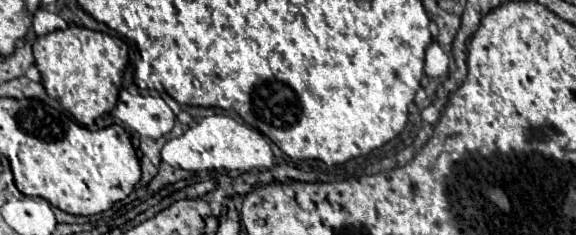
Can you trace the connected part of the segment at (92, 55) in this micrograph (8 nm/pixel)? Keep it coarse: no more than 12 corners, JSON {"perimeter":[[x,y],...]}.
{"perimeter":[[70,25],[34,41],[46,93],[80,125],[114,109],[122,39]]}

